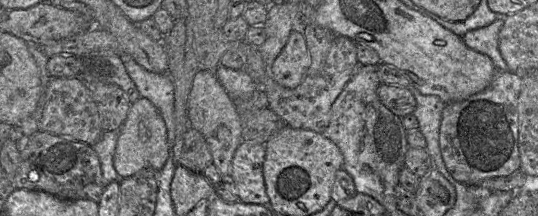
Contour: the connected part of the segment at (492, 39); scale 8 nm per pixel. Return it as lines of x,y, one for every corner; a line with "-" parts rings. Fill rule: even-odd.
498,19
489,26
468,31
461,38
468,48
488,56
496,70
508,71
498,48
498,36
503,23
502,19

